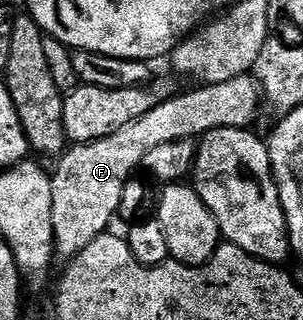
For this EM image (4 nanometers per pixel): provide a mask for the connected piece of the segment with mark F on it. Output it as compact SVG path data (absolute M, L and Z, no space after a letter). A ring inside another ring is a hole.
M250 74L233 77L233 81L221 81L195 85L192 91L184 90L169 101L158 103L145 117L129 121L117 133L94 139L92 143L68 146L51 175L51 220L55 234L55 249L61 256L74 257L104 234L119 213L121 193L136 174L135 171L147 159L157 145L169 145L169 141L198 140L213 129L252 126L251 122L261 111L261 88Z

